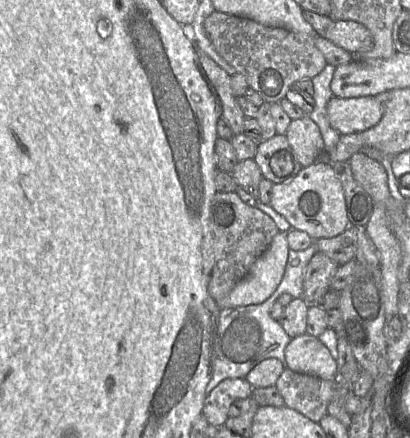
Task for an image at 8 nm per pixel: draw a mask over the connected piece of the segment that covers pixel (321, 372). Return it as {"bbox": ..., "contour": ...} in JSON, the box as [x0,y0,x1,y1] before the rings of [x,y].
{"bbox":[284,334,337,381],"contour":[[[304,334],[291,339],[284,351],[286,368],[299,374],[335,381],[337,364],[317,337]]]}

